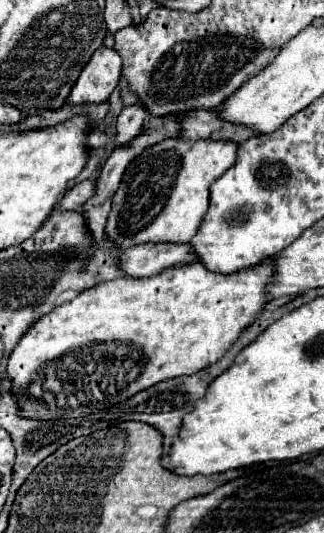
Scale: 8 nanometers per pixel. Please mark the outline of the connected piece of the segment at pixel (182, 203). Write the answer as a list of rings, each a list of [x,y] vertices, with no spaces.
[[[165,139],[141,153],[125,171],[107,221],[107,237],[119,249],[139,243],[191,241],[209,209],[209,187],[237,159],[235,141]]]

